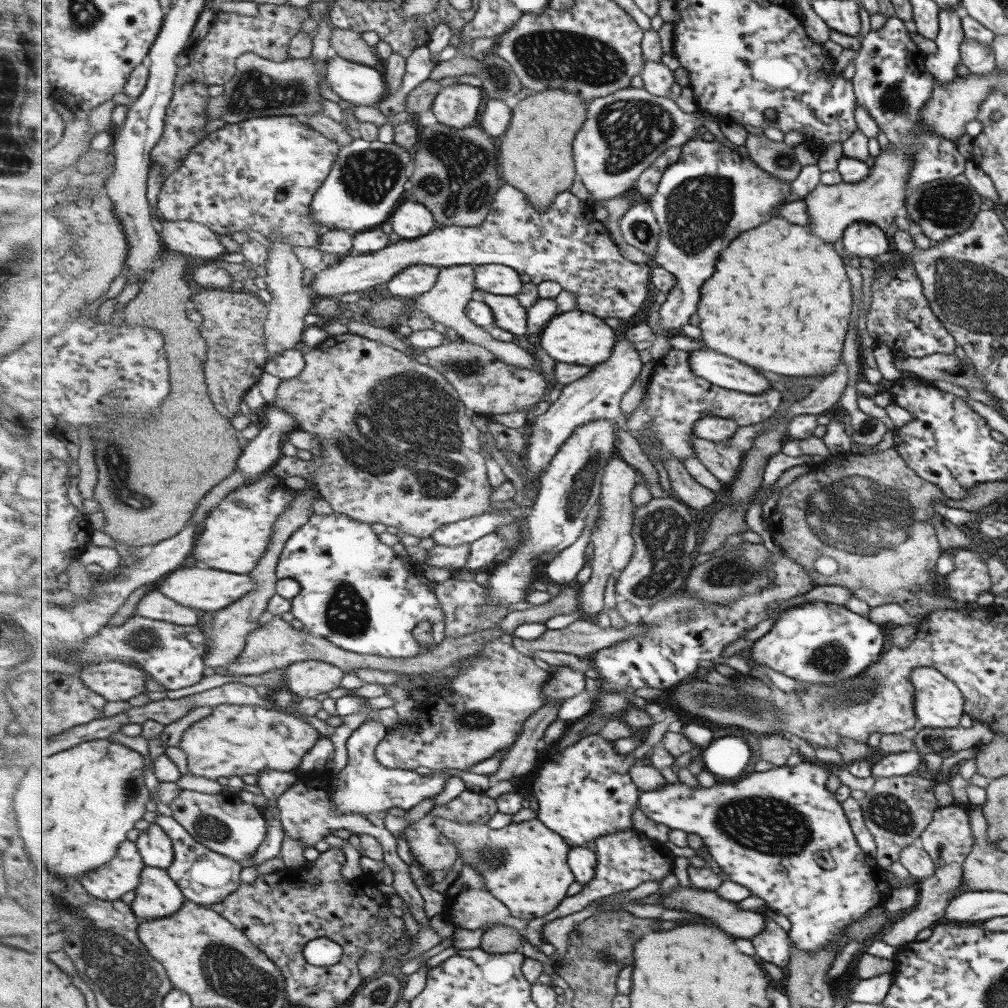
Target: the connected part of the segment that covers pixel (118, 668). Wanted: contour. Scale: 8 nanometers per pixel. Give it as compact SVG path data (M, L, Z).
M106 661L96 665L86 664L79 673L83 682L97 694L105 697L108 701L127 701L137 694L146 693L145 680L149 678L145 670L136 665L125 664L119 661Z

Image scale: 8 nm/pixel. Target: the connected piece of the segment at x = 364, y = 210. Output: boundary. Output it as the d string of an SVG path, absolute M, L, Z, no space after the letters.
M353 139L347 146L341 146L338 157L331 167L330 175L315 193L310 208L310 217L314 222L328 226L330 229L349 230L362 233L377 228L383 222L389 221L396 208L409 198L409 191L405 190L405 182L411 181L415 170L416 154L411 154L407 148L403 148L396 142L383 143Z

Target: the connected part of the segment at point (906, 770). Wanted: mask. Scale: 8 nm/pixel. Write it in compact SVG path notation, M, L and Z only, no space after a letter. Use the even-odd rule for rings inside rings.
M917 750L880 755L870 765L870 776L874 779L903 776L915 772L921 762Z

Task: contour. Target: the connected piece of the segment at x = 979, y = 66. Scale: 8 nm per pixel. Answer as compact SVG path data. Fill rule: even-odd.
M964 38L959 46L960 64L963 65L970 74L988 75L996 66L994 54L989 46L983 46L975 40Z

